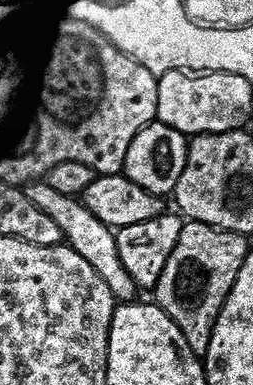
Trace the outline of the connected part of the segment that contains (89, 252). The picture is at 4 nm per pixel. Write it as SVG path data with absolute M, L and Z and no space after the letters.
M48 182L31 184L27 195L31 202L35 202L35 206L39 206L39 210L43 210L43 214L47 214L47 218L51 218L51 222L55 222L55 226L59 226L68 247L83 254L83 258L87 258L87 262L94 266L96 272L107 283L116 301L129 302L136 297L135 294L138 295L139 289L134 279L127 273L118 256L116 233L99 221L99 218L95 218L78 197L59 194L59 190L52 188Z

